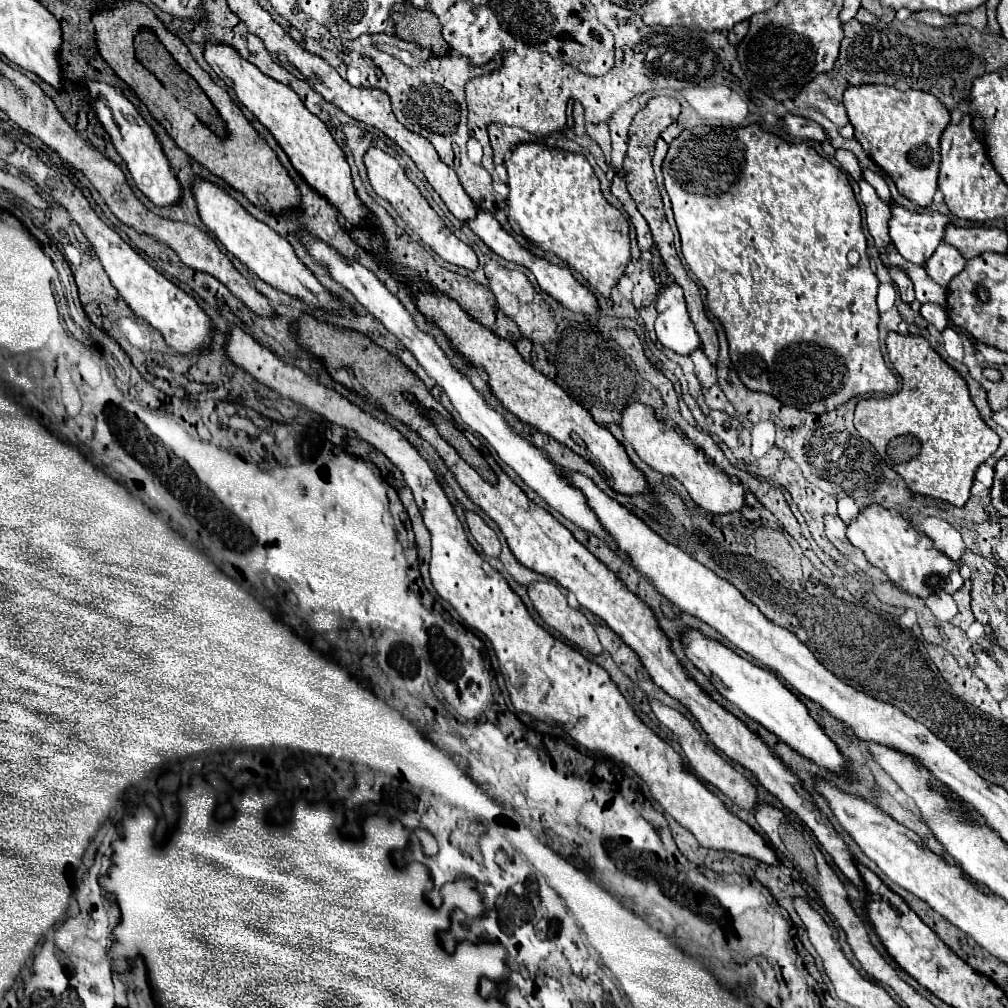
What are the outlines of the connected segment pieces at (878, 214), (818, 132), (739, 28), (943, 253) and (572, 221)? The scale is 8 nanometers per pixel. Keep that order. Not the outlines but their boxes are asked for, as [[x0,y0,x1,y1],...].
[[860,181,892,253],[782,115,828,143],[728,21,748,45],[924,243,966,287],[506,143,630,297]]

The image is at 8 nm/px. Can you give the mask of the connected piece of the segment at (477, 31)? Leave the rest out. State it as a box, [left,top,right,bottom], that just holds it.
[442,1,514,63]

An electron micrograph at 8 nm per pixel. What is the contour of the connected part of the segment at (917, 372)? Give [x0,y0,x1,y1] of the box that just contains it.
[854,333,1000,507]

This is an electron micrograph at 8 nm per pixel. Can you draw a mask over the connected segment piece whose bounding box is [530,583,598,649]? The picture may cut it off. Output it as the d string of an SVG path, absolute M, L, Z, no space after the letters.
M532 583L530 599L544 623L562 633L562 637L566 637L570 643L584 649L584 645L598 641L592 623L584 617L584 613L570 607L566 595L554 583Z

